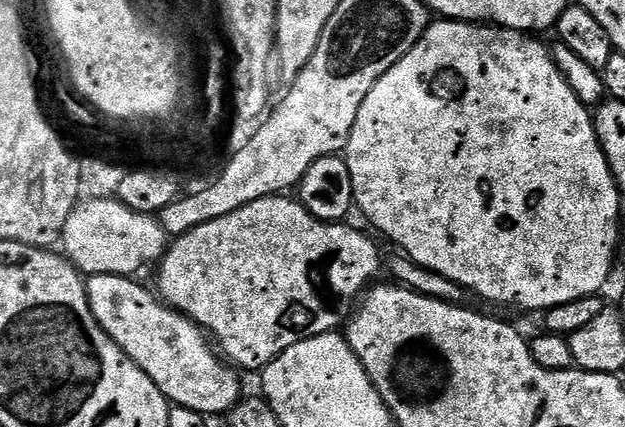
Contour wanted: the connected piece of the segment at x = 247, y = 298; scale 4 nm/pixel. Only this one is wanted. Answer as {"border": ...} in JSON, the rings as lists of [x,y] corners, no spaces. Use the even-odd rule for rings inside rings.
{"border":[[[282,193],[267,195],[252,201],[248,205],[244,205],[240,209],[236,209],[232,213],[228,213],[224,217],[216,217],[216,221],[208,221],[188,233],[177,236],[167,246],[165,255],[162,256],[156,267],[156,284],[158,283],[159,291],[157,291],[157,294],[160,296],[161,302],[165,303],[167,307],[173,307],[181,315],[193,319],[203,331],[213,336],[216,340],[217,350],[235,368],[241,369],[243,372],[245,372],[244,370],[254,371],[254,373],[261,372],[262,368],[268,366],[277,355],[284,353],[284,349],[288,349],[300,341],[311,339],[317,335],[328,335],[337,332],[343,326],[344,316],[347,314],[348,309],[355,306],[359,296],[379,278],[379,276],[377,277],[378,270],[381,272],[384,267],[384,259],[383,256],[378,256],[377,245],[364,232],[357,231],[354,227],[349,227],[349,222],[346,221],[341,223],[321,223],[319,219],[312,217],[308,213],[308,209],[303,207],[297,198],[286,198],[290,197]]]}

